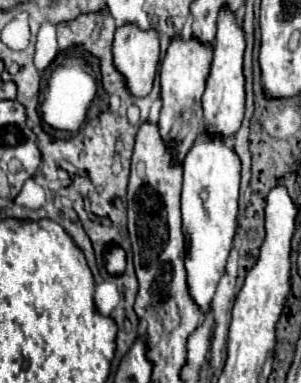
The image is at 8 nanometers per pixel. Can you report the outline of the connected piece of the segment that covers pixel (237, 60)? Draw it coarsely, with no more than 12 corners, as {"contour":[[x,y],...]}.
{"contour":[[218,16],[214,64],[202,96],[204,126],[224,138],[244,118],[246,36]]}

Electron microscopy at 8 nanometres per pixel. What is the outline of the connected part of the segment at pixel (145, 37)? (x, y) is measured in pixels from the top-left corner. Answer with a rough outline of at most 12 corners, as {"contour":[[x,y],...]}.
{"contour":[[116,28],[114,66],[134,96],[152,90],[156,28]]}

